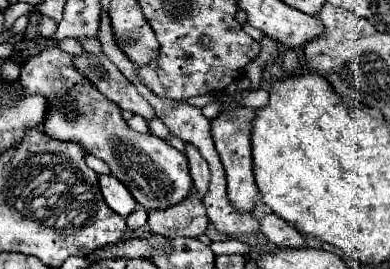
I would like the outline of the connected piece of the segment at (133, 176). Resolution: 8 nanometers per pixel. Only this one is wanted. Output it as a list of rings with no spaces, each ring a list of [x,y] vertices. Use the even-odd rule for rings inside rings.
[[[48,45],[38,55],[28,57],[22,63],[18,85],[24,95],[42,95],[46,99],[48,111],[40,127],[48,137],[74,141],[86,153],[106,161],[110,165],[110,173],[128,187],[136,203],[144,209],[166,209],[192,191],[186,155],[154,135],[130,129],[120,113],[122,109],[102,95],[74,67],[72,55],[62,51],[58,45]]]

